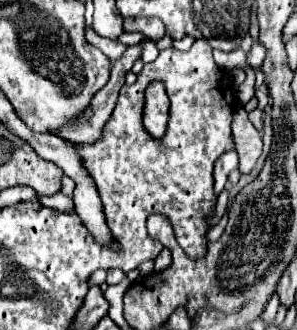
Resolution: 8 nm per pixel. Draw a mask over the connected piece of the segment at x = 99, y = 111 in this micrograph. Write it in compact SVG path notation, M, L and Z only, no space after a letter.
M141 45L127 47L125 55L119 61L115 61L115 65L111 69L109 83L99 93L95 93L91 107L83 115L81 123L69 125L67 129L61 129L59 137L67 139L67 141L75 141L75 143L89 143L89 145L99 141L101 133L103 133L103 125L109 121L113 107L117 103L119 89L125 83L125 73L131 69L135 59L139 59L139 57L141 57Z

